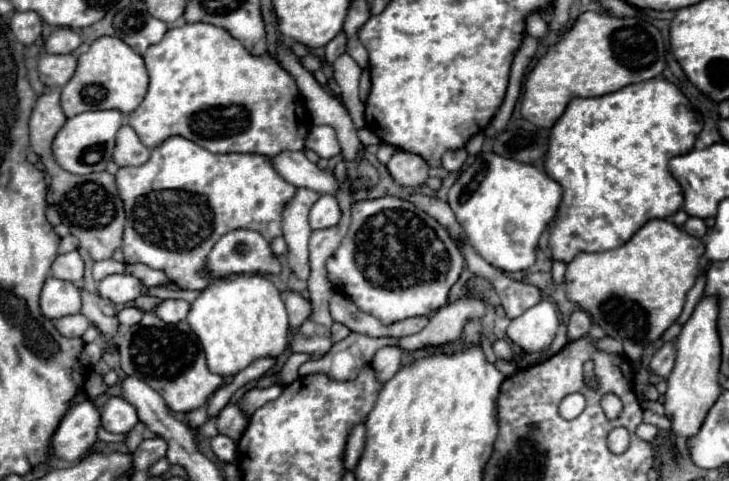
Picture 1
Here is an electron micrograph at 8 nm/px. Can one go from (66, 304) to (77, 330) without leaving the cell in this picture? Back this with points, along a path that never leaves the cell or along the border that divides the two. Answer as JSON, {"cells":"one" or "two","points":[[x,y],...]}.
{"cells":"two","points":[[54,321],[58,320],[59,318],[64,318],[65,316],[80,313]]}

